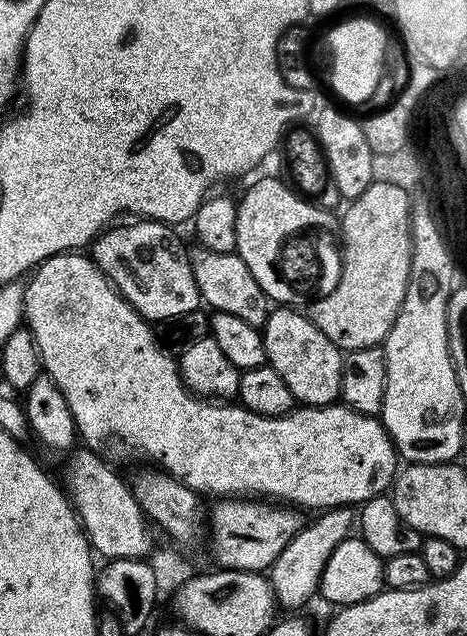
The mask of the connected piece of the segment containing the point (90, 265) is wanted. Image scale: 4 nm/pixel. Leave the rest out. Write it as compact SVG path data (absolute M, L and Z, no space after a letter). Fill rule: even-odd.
M63 253L54 255L51 259L45 259L43 263L38 264L24 283L22 314L25 326L32 333L38 346L38 355L42 358L43 372L50 375L52 381L56 381L60 393L64 393L64 401L68 401L68 409L72 409L74 426L81 442L97 453L104 452L106 446L115 447L118 451L135 451L136 454L151 459L154 465L157 465L172 478L179 479L184 486L191 487L193 491L198 492L199 496L265 497L270 501L281 501L295 509L311 507L314 513L318 513L331 507L350 507L351 505L366 503L372 497L383 494L393 484L394 477L400 470L400 456L397 449L394 448L394 442L390 440L390 435L383 427L381 418L373 415L361 415L345 405L328 407L298 405L287 415L261 415L260 413L252 413L247 407L241 406L237 402L211 401L209 398L199 397L194 392L186 390L186 382L178 374L175 356L173 354L170 356L161 347L163 344L160 342L155 328L143 319L140 313L136 313L136 309L132 309L132 305L128 305L128 301L124 301L122 294L111 285L110 280L106 278L106 275L98 268L89 254Z

